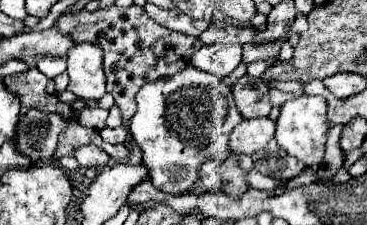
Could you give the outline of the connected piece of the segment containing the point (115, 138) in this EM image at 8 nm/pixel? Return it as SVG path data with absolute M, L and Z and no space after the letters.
M123 125L117 127L117 129L105 127L105 129L101 129L99 133L101 133L101 137L103 137L107 143L125 143L125 139L127 139L127 135L129 135Z

